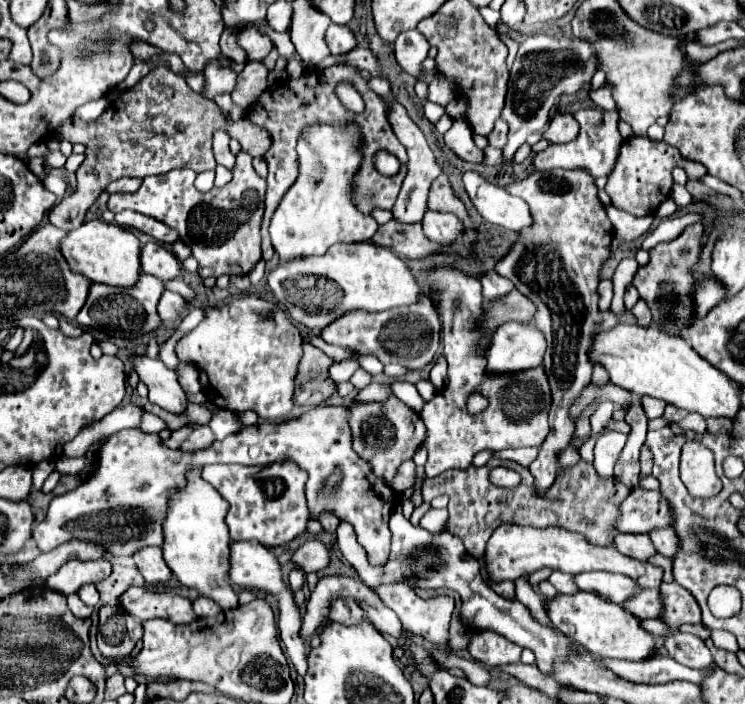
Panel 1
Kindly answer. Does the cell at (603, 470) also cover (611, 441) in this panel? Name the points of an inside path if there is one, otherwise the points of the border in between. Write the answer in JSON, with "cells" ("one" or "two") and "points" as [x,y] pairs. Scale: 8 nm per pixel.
{"cells":"one","points":[[603,454]]}

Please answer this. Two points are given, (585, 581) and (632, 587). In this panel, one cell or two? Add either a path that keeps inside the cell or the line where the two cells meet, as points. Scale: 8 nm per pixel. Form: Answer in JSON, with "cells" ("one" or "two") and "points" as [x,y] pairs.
{"cells":"one","points":[[609,586]]}

